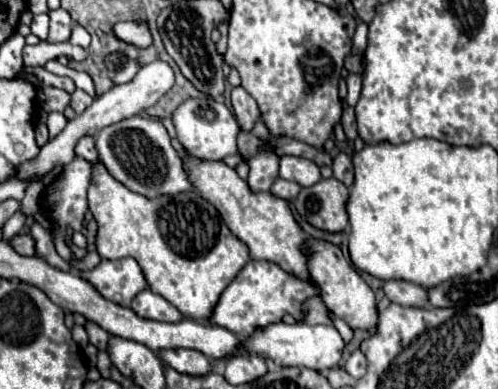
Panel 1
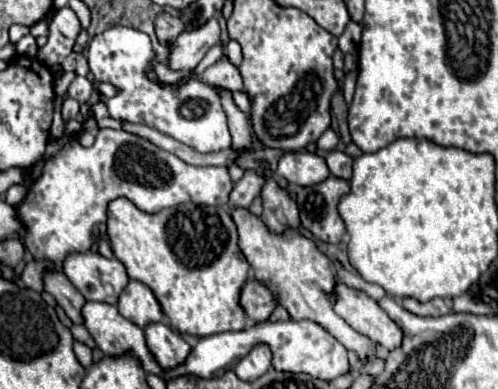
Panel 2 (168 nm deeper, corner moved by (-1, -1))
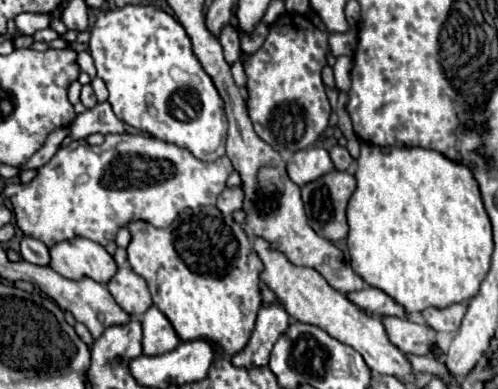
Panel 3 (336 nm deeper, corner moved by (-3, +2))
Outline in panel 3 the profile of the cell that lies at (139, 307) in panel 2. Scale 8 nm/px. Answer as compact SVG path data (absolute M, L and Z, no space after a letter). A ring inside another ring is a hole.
M118 269L116 275L106 283L114 301L130 315L142 315L150 305L152 297L146 281L132 269Z

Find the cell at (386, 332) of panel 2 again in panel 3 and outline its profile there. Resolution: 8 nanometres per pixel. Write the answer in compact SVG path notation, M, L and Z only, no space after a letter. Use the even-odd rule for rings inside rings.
M384 317L384 327L390 341L412 355L430 355L436 347L436 331L426 323L414 323L402 317Z

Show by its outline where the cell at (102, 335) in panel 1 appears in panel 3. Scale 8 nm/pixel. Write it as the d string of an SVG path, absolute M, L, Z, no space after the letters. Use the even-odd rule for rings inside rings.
M22 237L20 241L20 253L26 261L30 263L36 263L36 265L48 265L50 257L48 257L48 247L34 239L34 237Z

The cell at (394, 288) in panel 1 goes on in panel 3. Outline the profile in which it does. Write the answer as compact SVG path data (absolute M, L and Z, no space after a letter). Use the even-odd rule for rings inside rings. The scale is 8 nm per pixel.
M456 303L450 305L446 309L426 309L422 313L422 317L426 319L426 323L440 333L454 333L460 327L460 321L464 319L466 313L466 305Z

